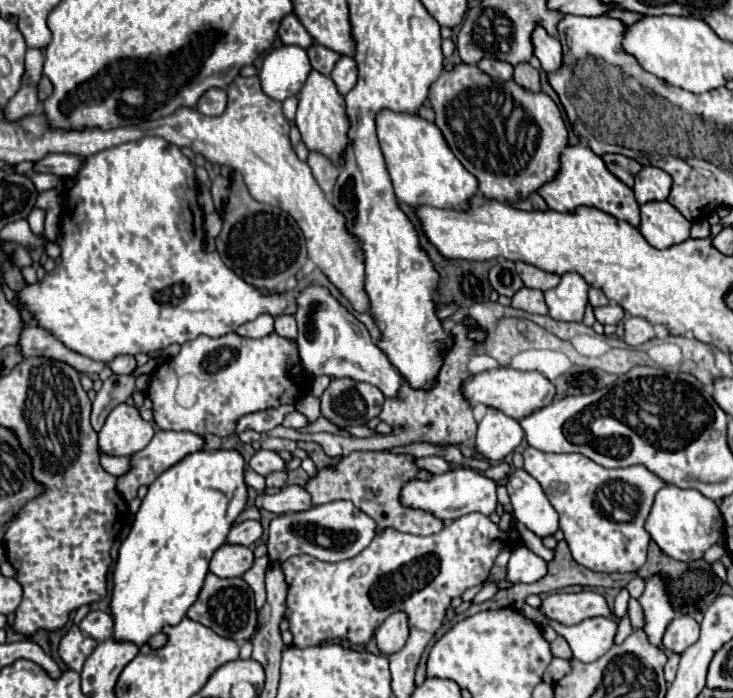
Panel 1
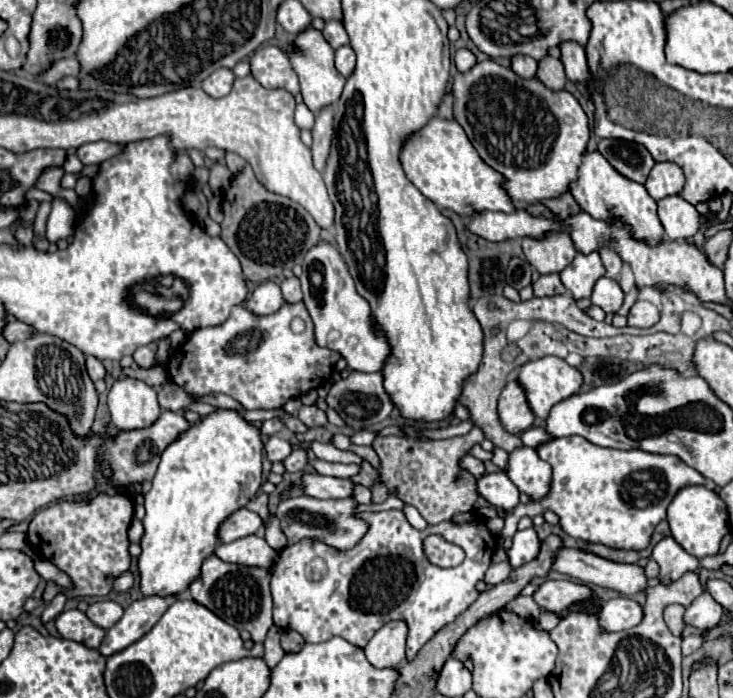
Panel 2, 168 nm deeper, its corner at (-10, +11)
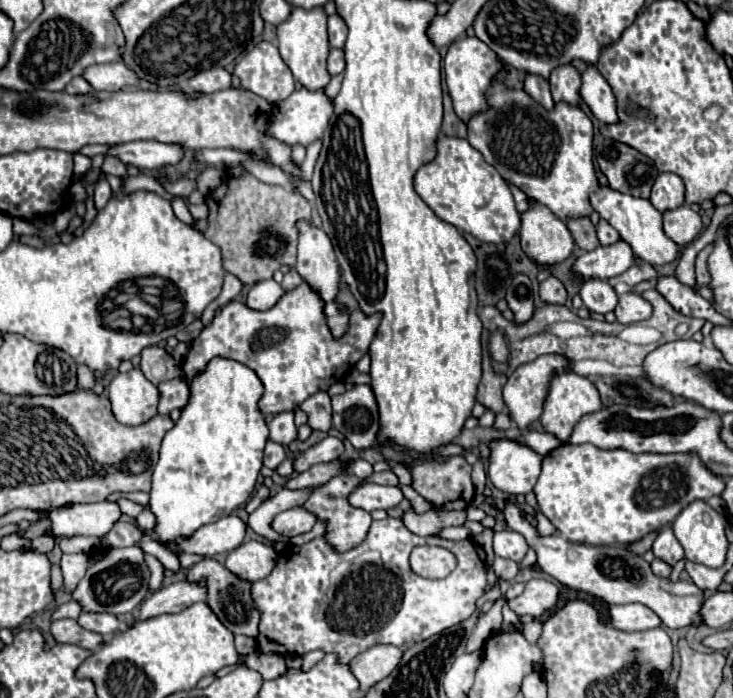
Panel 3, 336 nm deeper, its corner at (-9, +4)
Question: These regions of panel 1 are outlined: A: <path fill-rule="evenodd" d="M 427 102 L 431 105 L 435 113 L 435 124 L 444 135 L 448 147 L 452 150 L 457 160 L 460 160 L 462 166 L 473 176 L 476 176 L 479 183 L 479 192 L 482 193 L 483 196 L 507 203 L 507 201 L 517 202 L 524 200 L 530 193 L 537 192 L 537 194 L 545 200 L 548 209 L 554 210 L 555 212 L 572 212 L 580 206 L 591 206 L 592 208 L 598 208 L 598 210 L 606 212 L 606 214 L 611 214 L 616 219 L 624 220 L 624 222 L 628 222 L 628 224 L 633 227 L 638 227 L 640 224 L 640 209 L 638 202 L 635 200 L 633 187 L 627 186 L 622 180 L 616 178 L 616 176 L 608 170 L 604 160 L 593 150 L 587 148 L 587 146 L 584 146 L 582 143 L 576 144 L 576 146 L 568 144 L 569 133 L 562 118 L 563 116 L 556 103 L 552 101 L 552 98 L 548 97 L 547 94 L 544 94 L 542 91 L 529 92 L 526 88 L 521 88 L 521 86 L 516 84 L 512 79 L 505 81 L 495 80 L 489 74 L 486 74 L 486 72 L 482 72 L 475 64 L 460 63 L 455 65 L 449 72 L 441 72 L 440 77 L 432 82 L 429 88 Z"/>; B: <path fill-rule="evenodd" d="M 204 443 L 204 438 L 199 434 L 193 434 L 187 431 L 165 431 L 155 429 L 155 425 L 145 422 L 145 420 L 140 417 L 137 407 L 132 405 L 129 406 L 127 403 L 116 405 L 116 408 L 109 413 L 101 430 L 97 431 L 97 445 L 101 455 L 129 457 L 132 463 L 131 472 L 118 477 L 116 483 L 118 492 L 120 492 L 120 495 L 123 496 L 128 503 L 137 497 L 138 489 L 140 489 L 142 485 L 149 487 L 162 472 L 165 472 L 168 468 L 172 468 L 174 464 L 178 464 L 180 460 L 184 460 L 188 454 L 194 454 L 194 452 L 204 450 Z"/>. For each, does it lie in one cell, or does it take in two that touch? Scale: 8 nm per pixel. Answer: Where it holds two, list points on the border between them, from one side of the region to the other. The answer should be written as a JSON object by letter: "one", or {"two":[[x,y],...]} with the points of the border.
{"A":{"two":[[568,145],[560,152],[558,158],[559,167],[553,177],[546,181],[537,191]]},"B":{"two":[[157,429],[147,444],[129,457]]}}

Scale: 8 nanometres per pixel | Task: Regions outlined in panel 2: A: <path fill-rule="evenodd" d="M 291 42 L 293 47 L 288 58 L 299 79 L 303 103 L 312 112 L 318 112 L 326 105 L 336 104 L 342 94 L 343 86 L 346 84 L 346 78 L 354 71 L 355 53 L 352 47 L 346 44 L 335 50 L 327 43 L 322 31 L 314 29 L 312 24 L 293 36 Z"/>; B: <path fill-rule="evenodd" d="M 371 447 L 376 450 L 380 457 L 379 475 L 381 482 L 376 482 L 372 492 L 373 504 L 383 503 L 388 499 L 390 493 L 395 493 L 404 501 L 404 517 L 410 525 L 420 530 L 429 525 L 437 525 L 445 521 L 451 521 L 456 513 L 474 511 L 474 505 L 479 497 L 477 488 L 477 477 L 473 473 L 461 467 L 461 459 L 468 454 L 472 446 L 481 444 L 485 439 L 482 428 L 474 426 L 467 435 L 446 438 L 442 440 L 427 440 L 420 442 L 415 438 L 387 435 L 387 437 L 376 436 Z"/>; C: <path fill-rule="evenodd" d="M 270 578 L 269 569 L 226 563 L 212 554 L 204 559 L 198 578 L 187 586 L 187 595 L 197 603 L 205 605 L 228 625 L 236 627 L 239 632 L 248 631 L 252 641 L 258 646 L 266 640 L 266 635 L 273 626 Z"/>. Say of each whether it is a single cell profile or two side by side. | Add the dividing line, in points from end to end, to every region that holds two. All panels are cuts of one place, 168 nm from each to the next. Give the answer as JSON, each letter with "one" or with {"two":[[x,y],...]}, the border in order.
{"A":{"two":[[335,50],[334,67],[345,78]]},"B":{"two":[[405,504],[412,505],[429,524]]},"C":"one"}

